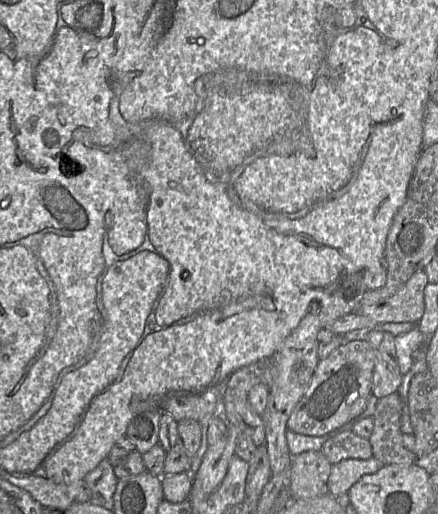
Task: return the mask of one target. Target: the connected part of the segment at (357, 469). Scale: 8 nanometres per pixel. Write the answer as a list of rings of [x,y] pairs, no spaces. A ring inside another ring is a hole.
[[[375,458],[346,459],[332,465],[328,478],[328,493],[337,497],[345,494],[362,476],[374,474],[385,465]]]

